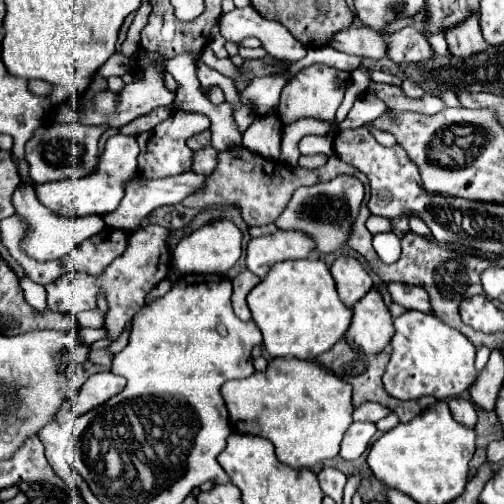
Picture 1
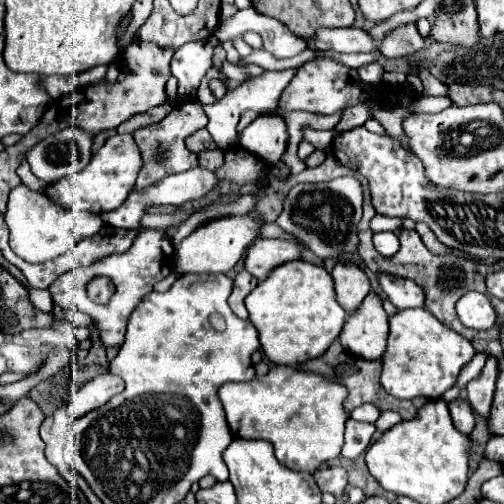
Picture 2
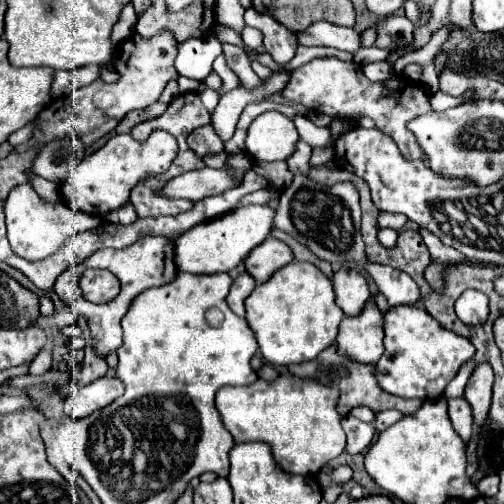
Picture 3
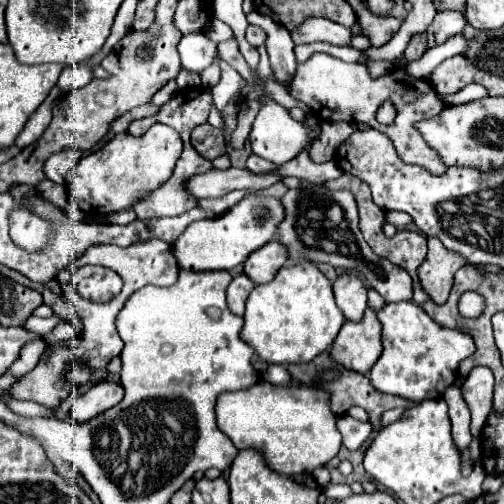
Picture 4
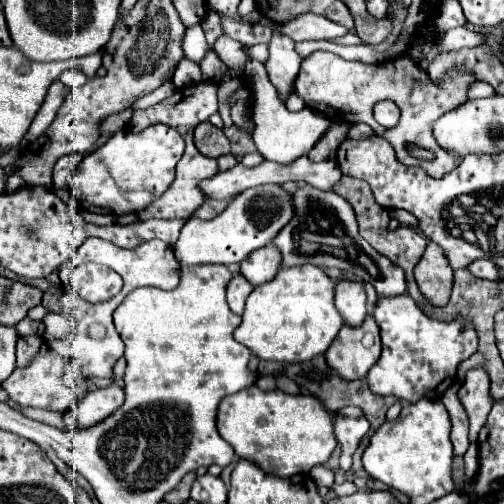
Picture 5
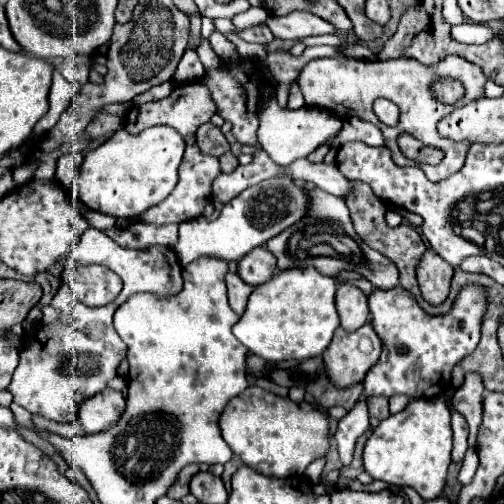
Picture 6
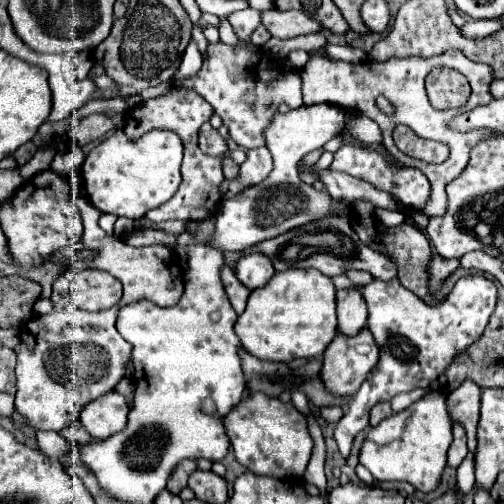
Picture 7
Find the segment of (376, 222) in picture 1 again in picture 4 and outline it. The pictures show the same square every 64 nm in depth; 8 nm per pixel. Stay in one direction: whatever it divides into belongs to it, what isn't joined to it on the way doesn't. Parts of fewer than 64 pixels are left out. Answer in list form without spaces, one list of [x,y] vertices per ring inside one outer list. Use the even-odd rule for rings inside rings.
[[[392,210],[392,212],[386,212],[386,218],[388,218],[388,222],[390,222],[390,224],[394,224],[396,228],[404,228],[404,226],[412,224],[412,216],[410,216],[410,214],[396,212],[396,210]]]

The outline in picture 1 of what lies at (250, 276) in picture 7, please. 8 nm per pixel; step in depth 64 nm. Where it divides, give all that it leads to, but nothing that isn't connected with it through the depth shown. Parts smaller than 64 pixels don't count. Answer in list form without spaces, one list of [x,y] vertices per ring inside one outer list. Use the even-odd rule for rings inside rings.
[[[276,232],[270,236],[254,238],[248,242],[246,250],[246,268],[258,278],[264,278],[266,272],[284,260],[308,258],[312,252],[312,240],[300,236],[300,232]]]

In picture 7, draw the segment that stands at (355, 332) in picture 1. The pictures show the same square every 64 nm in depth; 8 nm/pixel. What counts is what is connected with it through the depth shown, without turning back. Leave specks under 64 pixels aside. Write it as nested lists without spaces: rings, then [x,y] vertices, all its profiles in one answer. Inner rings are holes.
[[[362,328],[362,332],[358,336],[342,336],[338,334],[332,344],[324,350],[322,354],[322,370],[320,370],[320,378],[326,386],[328,392],[332,392],[334,396],[340,396],[340,398],[348,398],[348,396],[354,396],[362,382],[366,380],[368,372],[376,366],[378,362],[378,346],[370,334],[368,328]]]

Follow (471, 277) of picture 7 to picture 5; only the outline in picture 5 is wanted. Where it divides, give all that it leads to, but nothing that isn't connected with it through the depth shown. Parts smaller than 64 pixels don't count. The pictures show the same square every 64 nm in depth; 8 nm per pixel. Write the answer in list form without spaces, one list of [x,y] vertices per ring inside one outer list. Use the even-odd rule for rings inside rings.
[[[410,294],[378,298],[372,316],[380,326],[382,356],[368,372],[368,386],[374,394],[393,395],[407,402],[440,398],[454,382],[456,366],[478,348],[478,334],[468,318],[440,322],[428,318]],[[336,416],[336,424],[334,424],[334,432],[336,438],[342,446],[342,456],[340,456],[340,466],[344,470],[350,468],[352,462],[352,454],[358,448],[358,440],[362,440],[362,436],[366,436],[369,431],[370,423],[366,416],[360,418],[350,418],[346,416]]]

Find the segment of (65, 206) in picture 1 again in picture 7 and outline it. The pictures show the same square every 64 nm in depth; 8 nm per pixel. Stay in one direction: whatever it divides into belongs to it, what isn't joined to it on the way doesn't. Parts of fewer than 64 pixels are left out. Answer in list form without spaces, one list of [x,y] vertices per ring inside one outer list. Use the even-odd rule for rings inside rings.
[[[122,130],[92,148],[82,166],[84,188],[88,200],[102,212],[140,220],[148,210],[168,202],[180,182],[182,142],[174,132],[154,130],[140,140],[128,140]]]

